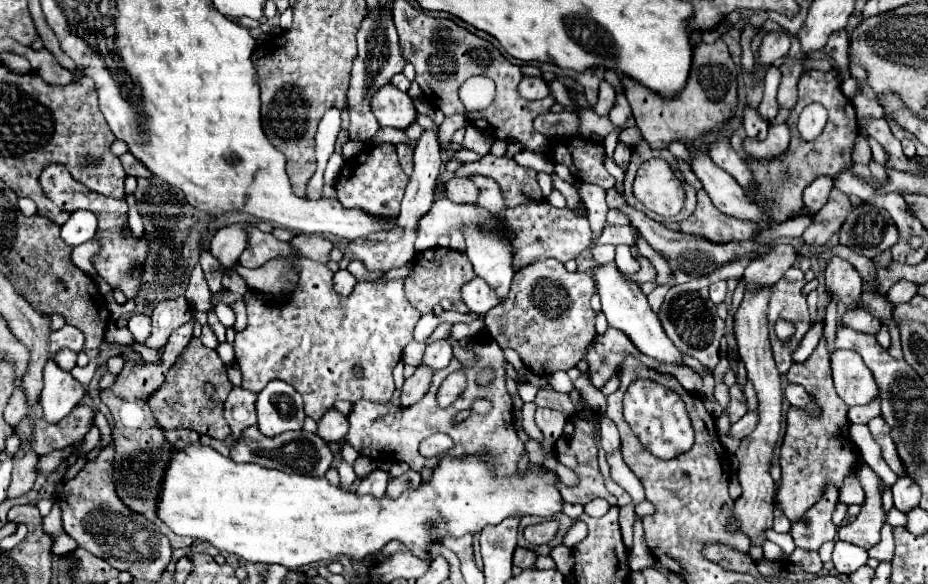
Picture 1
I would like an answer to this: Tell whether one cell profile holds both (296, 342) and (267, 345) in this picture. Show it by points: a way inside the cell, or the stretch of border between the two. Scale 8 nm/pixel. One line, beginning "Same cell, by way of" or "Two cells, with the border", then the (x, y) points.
Same cell, by way of (273, 342)

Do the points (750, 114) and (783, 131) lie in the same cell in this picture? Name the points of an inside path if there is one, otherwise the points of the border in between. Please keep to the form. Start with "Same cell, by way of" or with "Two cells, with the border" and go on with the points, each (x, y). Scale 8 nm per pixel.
Two cells, with the border (748, 138), (756, 139), (756, 141), (766, 140), (770, 125)

